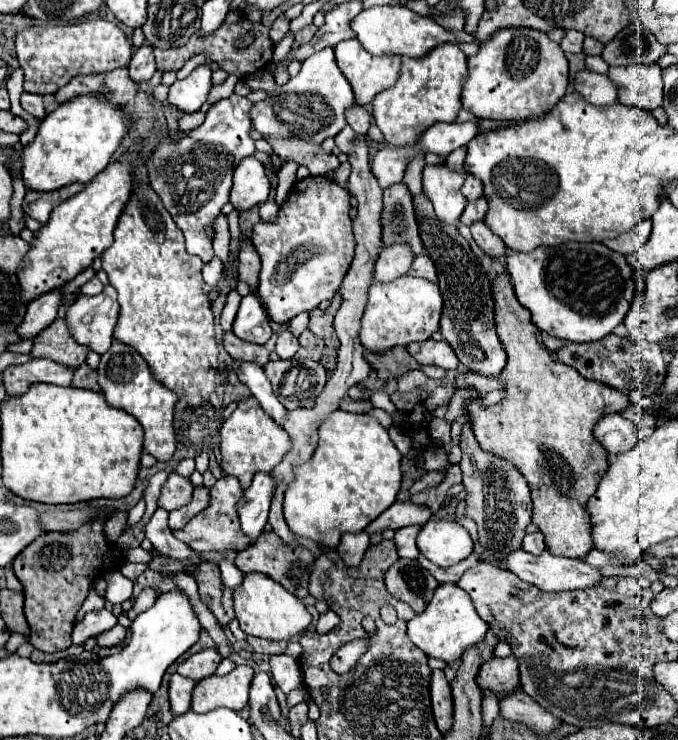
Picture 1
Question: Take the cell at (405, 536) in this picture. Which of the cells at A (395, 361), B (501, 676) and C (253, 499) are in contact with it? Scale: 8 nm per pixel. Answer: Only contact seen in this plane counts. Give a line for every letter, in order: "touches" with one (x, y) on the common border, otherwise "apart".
A: apart
B: apart
C: apart

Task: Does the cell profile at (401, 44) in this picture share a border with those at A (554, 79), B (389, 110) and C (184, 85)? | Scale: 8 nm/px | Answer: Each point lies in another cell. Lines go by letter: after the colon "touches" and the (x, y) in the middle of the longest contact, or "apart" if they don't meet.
A: touches (475, 52)
B: touches (436, 47)
C: apart

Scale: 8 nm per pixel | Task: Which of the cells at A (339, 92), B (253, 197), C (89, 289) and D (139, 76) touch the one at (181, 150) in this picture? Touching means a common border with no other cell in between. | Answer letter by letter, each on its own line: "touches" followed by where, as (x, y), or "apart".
A: touches (250, 117)
B: touches (233, 174)
C: apart
D: apart

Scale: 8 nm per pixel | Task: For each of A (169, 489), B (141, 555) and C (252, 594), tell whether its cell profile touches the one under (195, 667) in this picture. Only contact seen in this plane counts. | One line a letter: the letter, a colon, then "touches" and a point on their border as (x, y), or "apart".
A: apart
B: apart
C: apart

